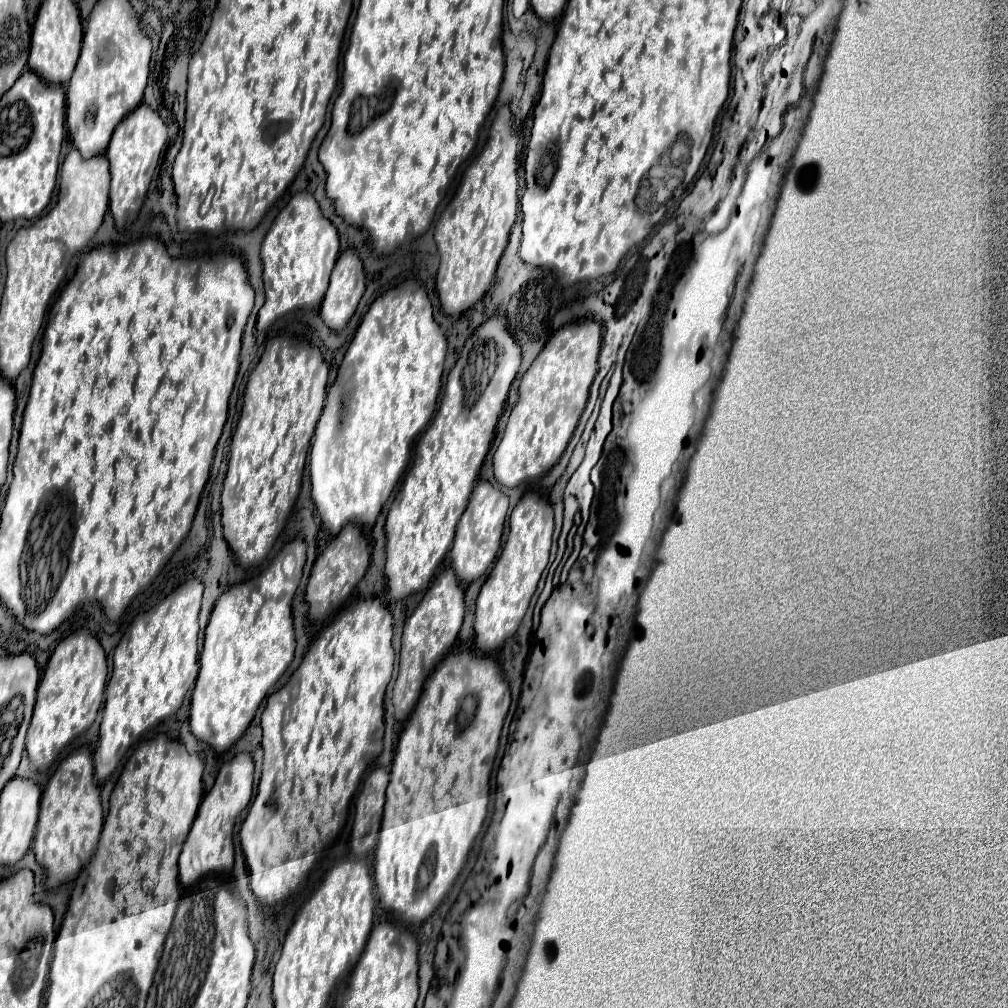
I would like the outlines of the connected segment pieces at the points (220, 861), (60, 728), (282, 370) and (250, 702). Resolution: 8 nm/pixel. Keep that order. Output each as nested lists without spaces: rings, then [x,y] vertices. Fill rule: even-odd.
[[[246,752],[236,754],[230,762],[226,762],[212,786],[212,790],[204,796],[200,810],[196,814],[196,820],[192,824],[192,830],[184,842],[178,868],[180,868],[180,882],[184,886],[190,886],[206,872],[218,872],[218,870],[232,870],[234,864],[234,846],[232,846],[232,828],[234,820],[240,816],[240,812],[248,806],[252,798],[252,774],[254,774],[254,762],[252,756]]]
[[[76,630],[54,648],[38,686],[36,706],[26,734],[26,752],[32,766],[48,768],[72,738],[90,728],[104,702],[106,674],[106,654],[88,630]]]
[[[308,342],[306,348],[278,352],[266,348],[248,378],[222,490],[224,538],[244,568],[258,566],[266,558],[294,506],[310,440],[324,406],[326,378],[328,364]]]
[[[296,536],[288,542],[286,548],[280,550],[280,554],[272,560],[272,564],[250,582],[240,582],[230,586],[222,596],[216,600],[214,610],[210,614],[210,622],[206,626],[206,638],[204,638],[204,650],[200,654],[200,674],[192,692],[192,704],[190,704],[190,730],[192,734],[210,744],[216,752],[228,750],[250,726],[258,704],[266,698],[268,690],[278,682],[278,678],[284,674],[288,664],[294,658],[294,628],[292,628],[292,598],[296,592],[296,586],[302,576],[302,566],[306,562],[306,544],[300,540],[302,536]],[[286,552],[292,552],[296,558],[296,572],[292,578],[284,578],[282,574],[282,558]]]

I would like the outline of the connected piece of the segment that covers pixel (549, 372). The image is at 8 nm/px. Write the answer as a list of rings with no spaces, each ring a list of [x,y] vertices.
[[[582,320],[582,322],[566,324],[548,340],[544,350],[538,354],[536,362],[532,362],[528,372],[522,376],[522,382],[518,388],[520,400],[508,418],[504,438],[494,454],[494,476],[502,486],[514,488],[526,478],[542,476],[560,460],[562,452],[566,450],[566,446],[572,438],[572,432],[578,424],[578,418],[584,412],[590,384],[594,382],[594,376],[598,372],[596,360],[600,354],[600,346],[602,346],[602,326],[598,322]]]

